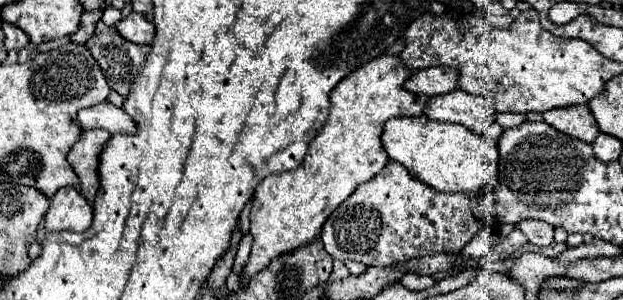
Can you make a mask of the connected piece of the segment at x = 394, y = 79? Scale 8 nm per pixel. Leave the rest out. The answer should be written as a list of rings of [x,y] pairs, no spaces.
[[[379,55],[379,59],[373,59],[371,63],[365,63],[363,67],[357,67],[347,79],[331,91],[331,115],[329,121],[323,125],[319,135],[311,141],[309,151],[303,159],[303,163],[297,169],[283,171],[283,173],[271,173],[265,177],[259,187],[255,189],[255,201],[251,211],[251,235],[253,235],[253,249],[251,257],[243,267],[243,279],[253,277],[257,271],[261,271],[271,257],[281,255],[285,251],[293,251],[295,247],[301,247],[321,233],[323,223],[327,217],[357,189],[357,185],[371,179],[379,169],[383,169],[389,161],[381,145],[381,133],[383,125],[391,117],[417,117],[423,115],[427,105],[427,95],[411,93],[405,89],[405,81],[411,77],[411,69],[403,67],[403,61],[399,55]]]

